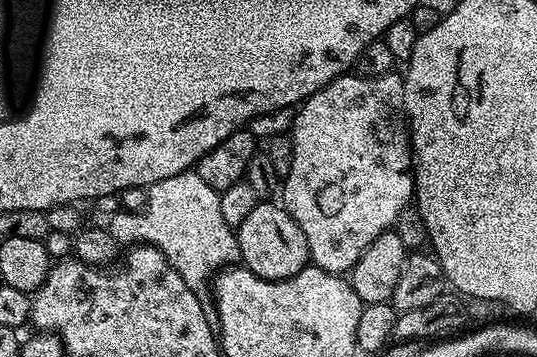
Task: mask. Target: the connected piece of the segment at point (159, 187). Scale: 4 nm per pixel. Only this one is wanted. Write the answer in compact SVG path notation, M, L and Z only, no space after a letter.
M196 170L172 174L172 178L164 178L151 184L145 196L146 202L141 210L146 213L146 220L122 220L122 224L114 224L114 228L118 228L118 232L126 232L126 236L138 236L135 245L150 244L160 249L193 292L205 293L205 288L207 291L219 270L239 263L238 237L235 229L224 222L220 194L212 186L208 186L208 182L204 182L204 178L200 178Z

